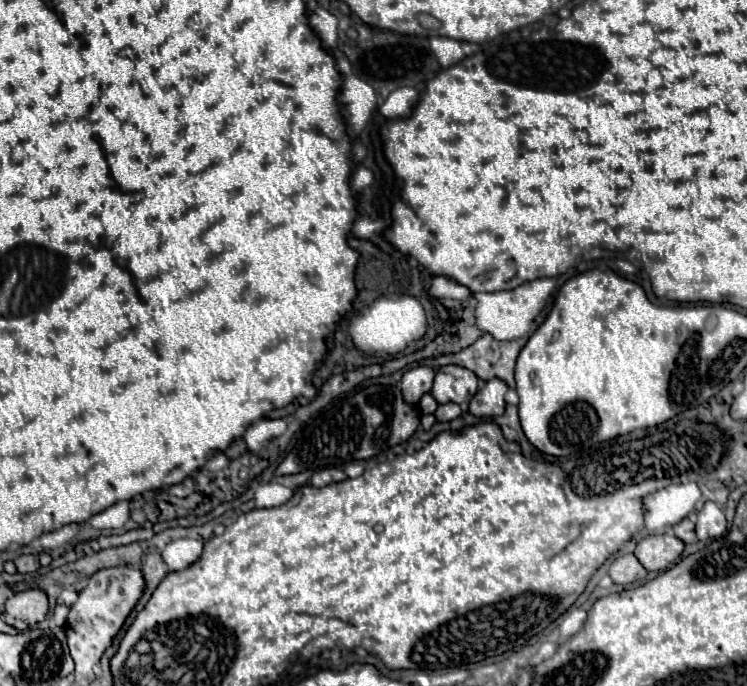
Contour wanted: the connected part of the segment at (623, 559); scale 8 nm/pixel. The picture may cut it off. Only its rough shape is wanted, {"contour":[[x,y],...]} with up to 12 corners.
{"contour":[[624,554],[610,566],[616,584],[644,582],[648,570],[634,554]]}

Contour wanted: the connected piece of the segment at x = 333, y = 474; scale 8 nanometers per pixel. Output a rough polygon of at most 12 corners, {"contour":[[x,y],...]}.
{"contour":[[324,468],[312,476],[312,486],[322,488],[346,478],[338,468]]}

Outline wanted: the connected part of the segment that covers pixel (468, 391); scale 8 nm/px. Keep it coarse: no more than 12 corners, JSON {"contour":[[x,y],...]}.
{"contour":[[462,366],[436,372],[436,402],[466,406],[478,390],[474,372]]}

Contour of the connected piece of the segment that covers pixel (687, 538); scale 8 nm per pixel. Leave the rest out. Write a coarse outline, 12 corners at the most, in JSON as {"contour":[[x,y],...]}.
{"contour":[[684,518],[674,526],[676,536],[694,544],[696,538],[696,524],[694,518]]}

